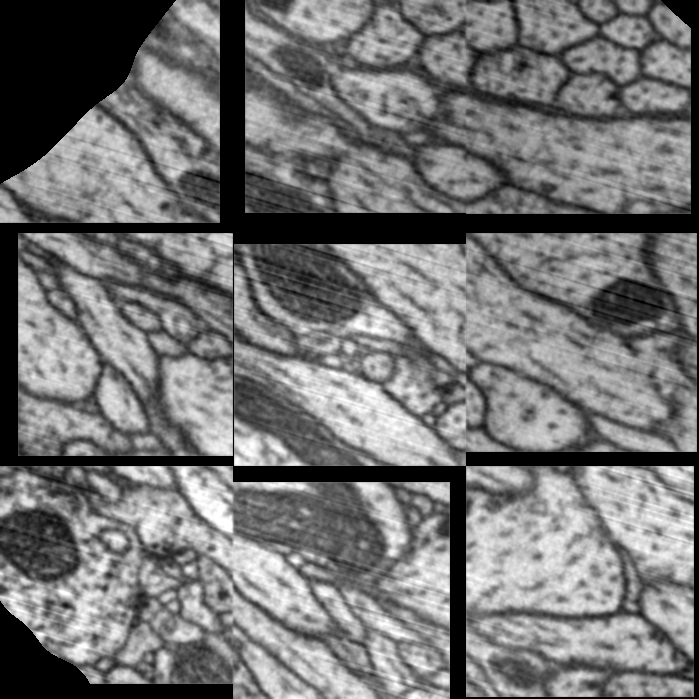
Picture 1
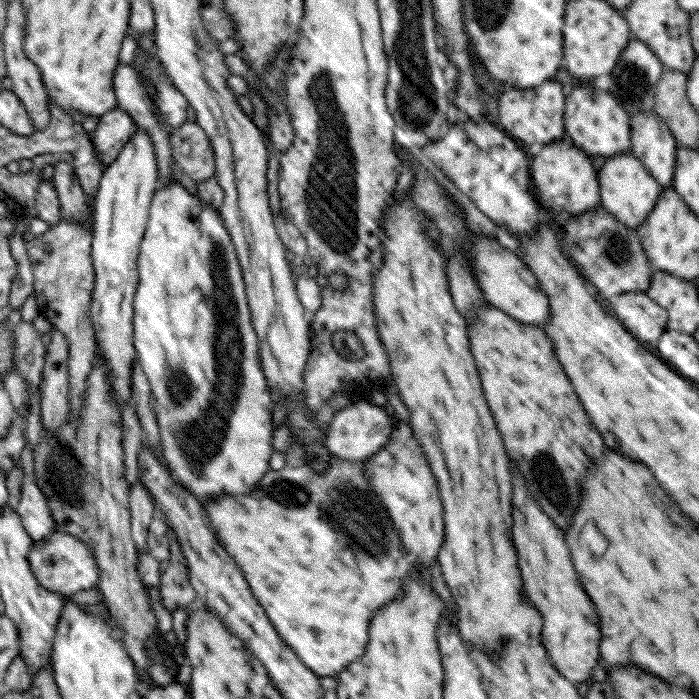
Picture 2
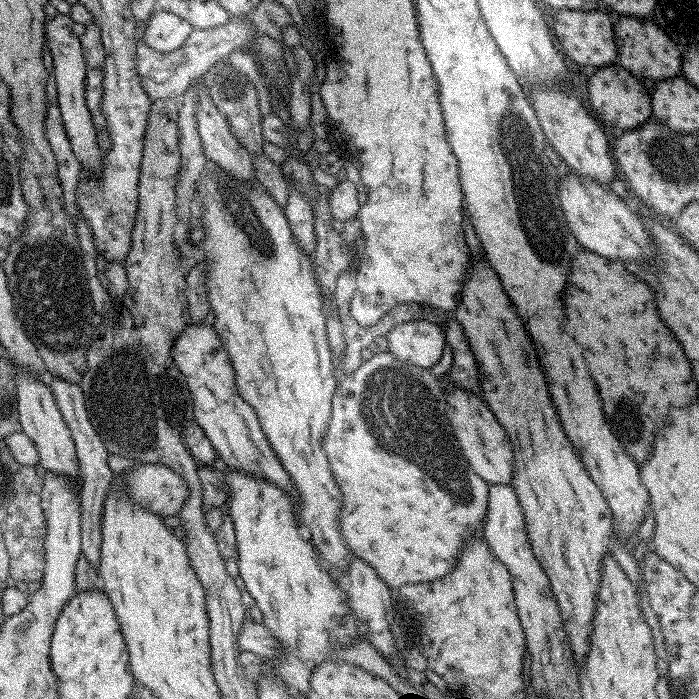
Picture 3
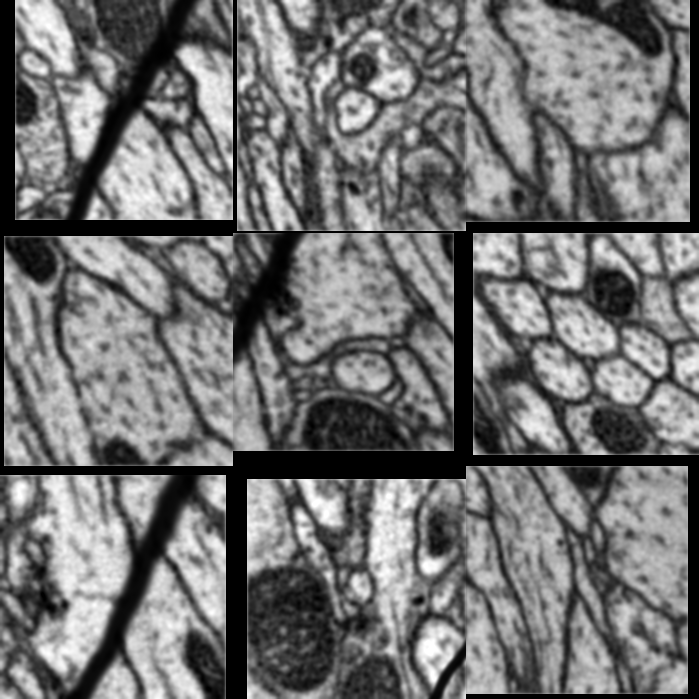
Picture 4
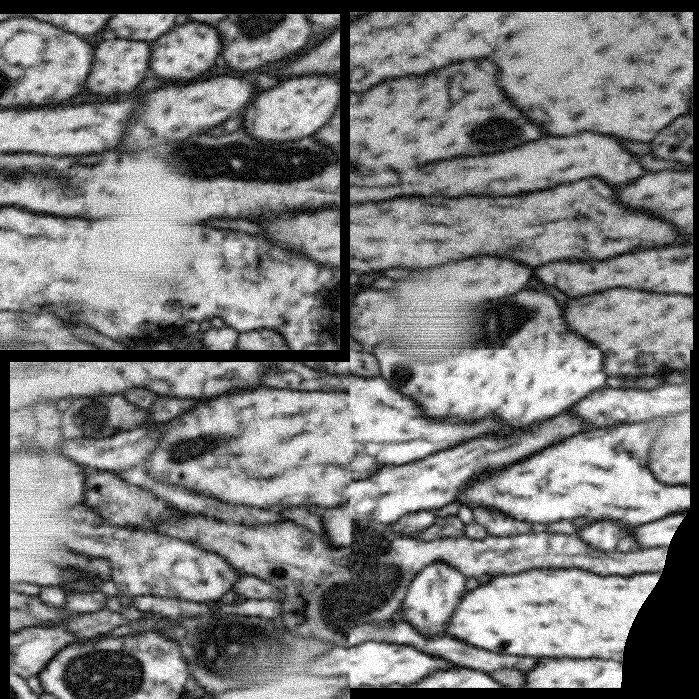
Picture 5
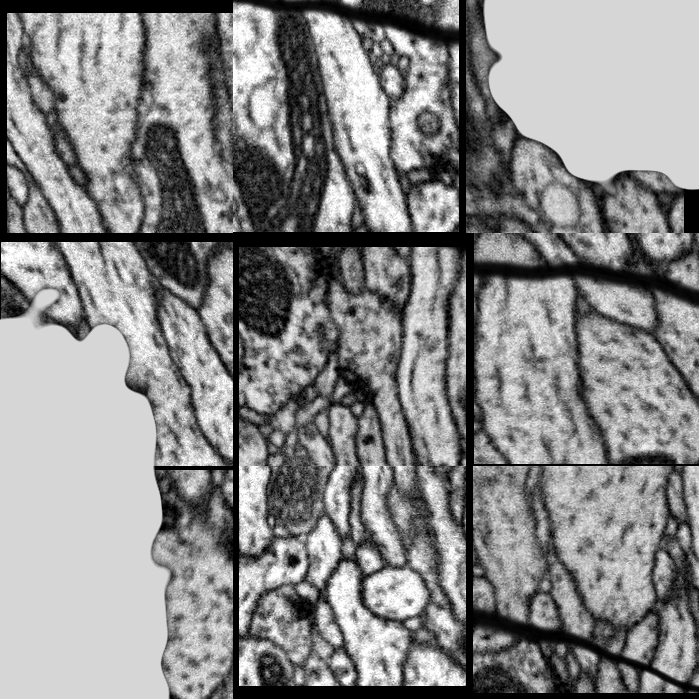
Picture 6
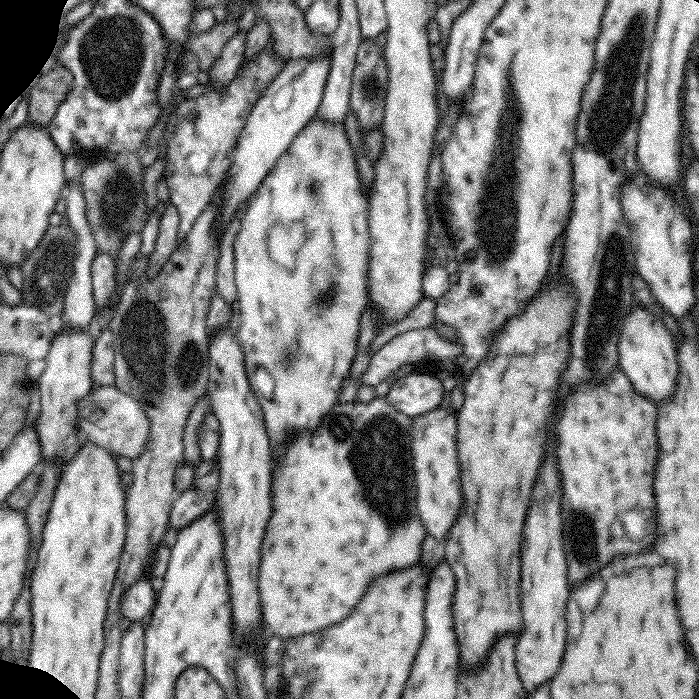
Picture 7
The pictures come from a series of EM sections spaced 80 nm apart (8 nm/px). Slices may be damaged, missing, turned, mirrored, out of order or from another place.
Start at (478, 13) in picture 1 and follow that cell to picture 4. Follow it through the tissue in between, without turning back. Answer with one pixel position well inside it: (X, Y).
(615, 379)

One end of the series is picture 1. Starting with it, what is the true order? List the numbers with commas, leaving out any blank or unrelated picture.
1, 6, 2, 7, 5, 3, 4

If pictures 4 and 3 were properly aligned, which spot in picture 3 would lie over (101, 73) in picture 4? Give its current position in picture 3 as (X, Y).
(88, 456)

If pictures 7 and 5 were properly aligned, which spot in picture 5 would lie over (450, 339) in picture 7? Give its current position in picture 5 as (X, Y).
(294, 305)

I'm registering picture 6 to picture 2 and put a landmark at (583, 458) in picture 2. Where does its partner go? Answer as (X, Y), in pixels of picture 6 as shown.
(220, 248)

